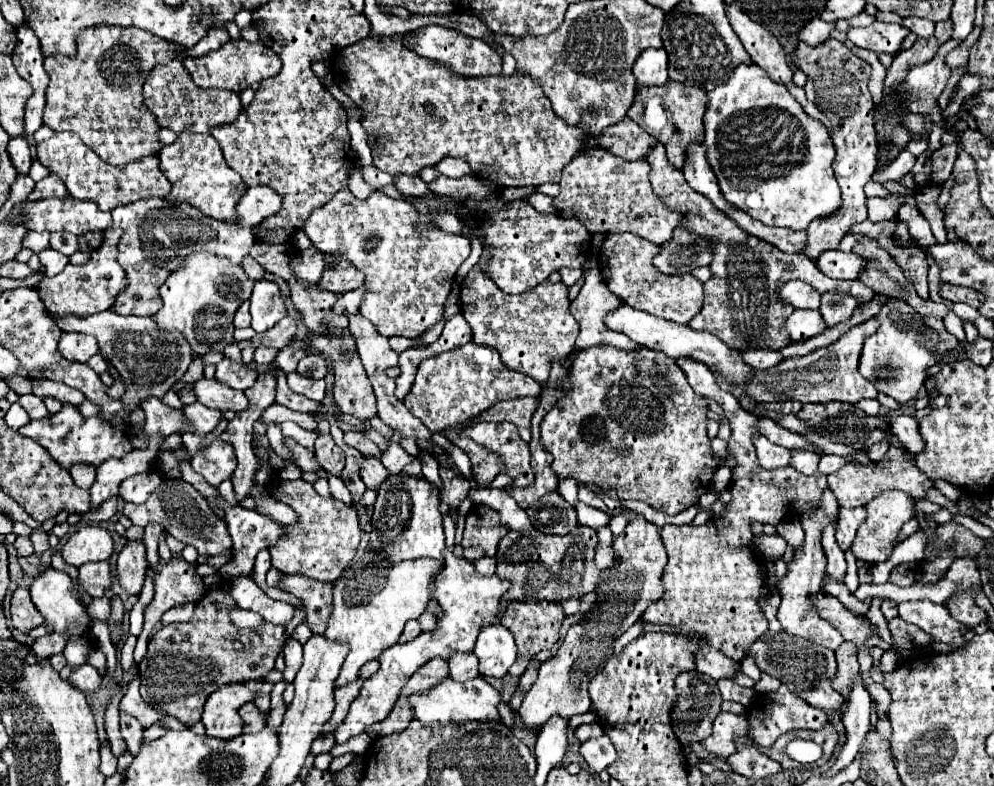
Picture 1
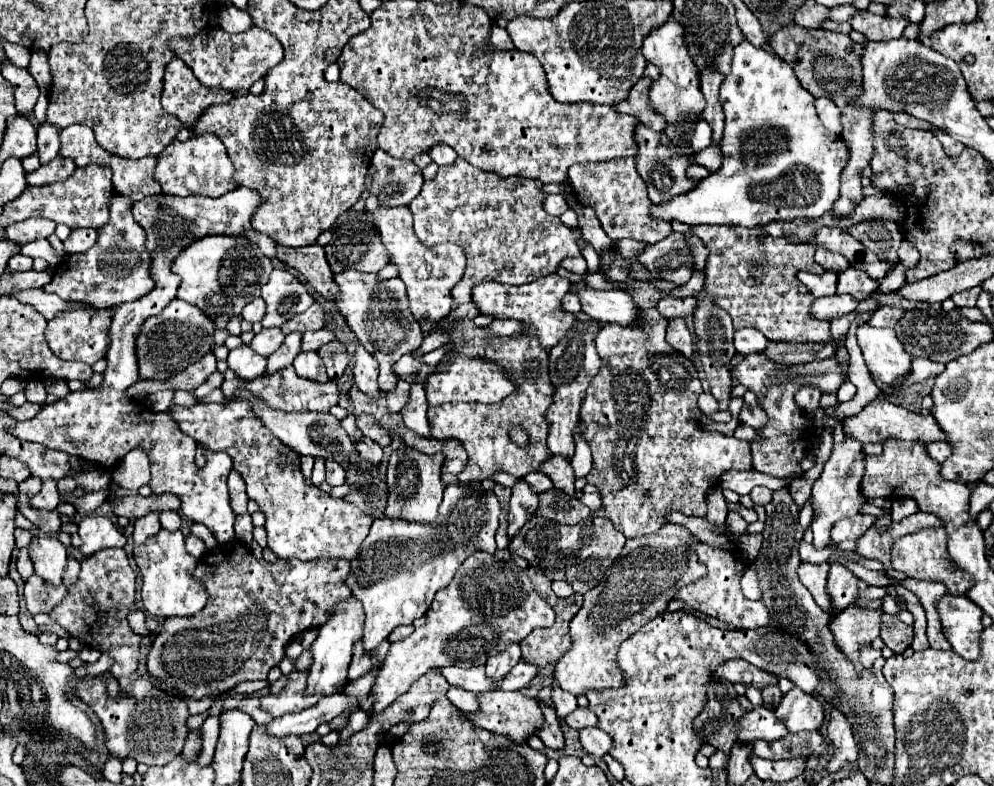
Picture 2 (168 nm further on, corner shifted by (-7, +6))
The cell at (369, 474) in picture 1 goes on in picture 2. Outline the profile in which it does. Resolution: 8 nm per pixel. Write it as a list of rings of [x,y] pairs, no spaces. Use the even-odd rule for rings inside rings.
[[[362,439],[362,441],[358,443],[358,453],[360,453],[362,459],[370,461],[374,467],[380,465],[380,463],[382,463],[382,457],[384,457],[382,447],[380,447],[376,441],[372,441],[372,439]]]

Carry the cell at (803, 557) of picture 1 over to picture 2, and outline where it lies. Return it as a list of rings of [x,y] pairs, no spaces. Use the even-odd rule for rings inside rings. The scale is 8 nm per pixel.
[[[846,439],[842,445],[834,445],[832,455],[822,471],[822,475],[814,481],[812,487],[812,509],[814,509],[814,519],[812,519],[812,533],[814,541],[812,545],[816,549],[824,549],[830,545],[830,529],[836,521],[856,515],[860,512],[862,506],[867,503],[866,499],[860,497],[860,477],[864,475],[864,453],[862,445],[858,441]]]

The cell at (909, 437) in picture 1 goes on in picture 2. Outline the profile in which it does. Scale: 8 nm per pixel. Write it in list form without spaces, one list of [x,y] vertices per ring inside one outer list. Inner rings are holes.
[[[924,441],[924,449],[938,463],[942,463],[948,457],[948,453],[950,453],[950,447],[946,445],[946,441],[932,441],[932,443]]]

